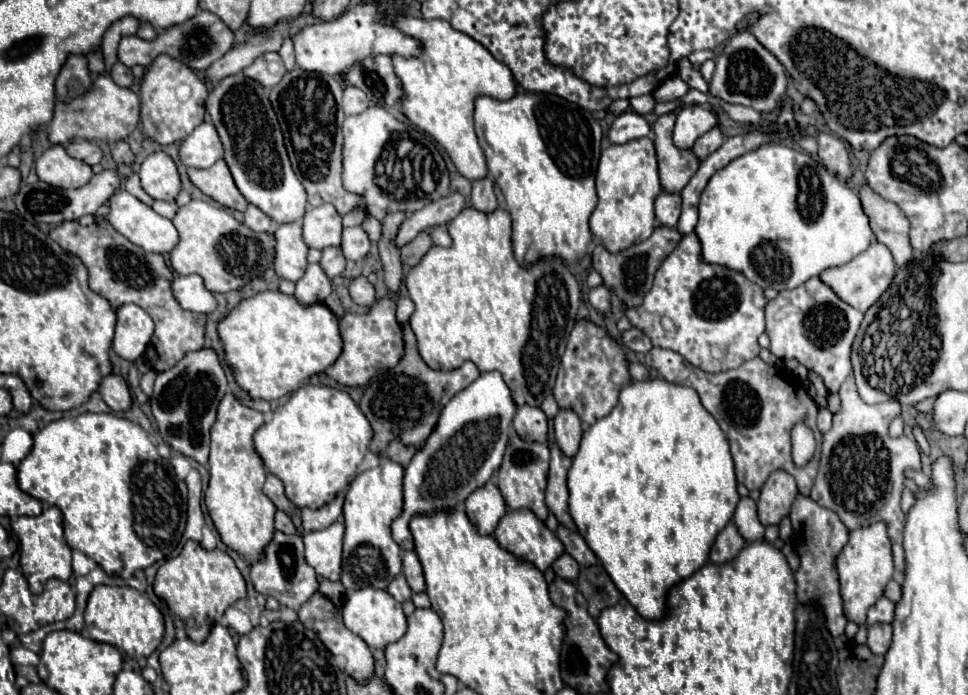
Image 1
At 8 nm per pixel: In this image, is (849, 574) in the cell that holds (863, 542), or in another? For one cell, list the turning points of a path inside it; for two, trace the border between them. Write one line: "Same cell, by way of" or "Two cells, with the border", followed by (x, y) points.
Same cell, by way of (859, 564)

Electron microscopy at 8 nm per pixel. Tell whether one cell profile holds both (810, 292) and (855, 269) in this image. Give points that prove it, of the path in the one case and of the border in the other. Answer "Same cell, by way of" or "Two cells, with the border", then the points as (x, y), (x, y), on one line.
Two cells, with the border (820, 277), (820, 280), (832, 288), (844, 302), (865, 313)

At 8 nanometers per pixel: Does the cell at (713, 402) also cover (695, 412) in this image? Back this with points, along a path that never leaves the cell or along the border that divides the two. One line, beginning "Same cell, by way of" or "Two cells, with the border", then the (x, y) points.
Two cells, with the border (670, 382), (672, 384), (689, 386), (698, 392), (704, 408), (714, 416), (714, 420), (716, 420), (722, 432), (726, 435), (727, 440)

